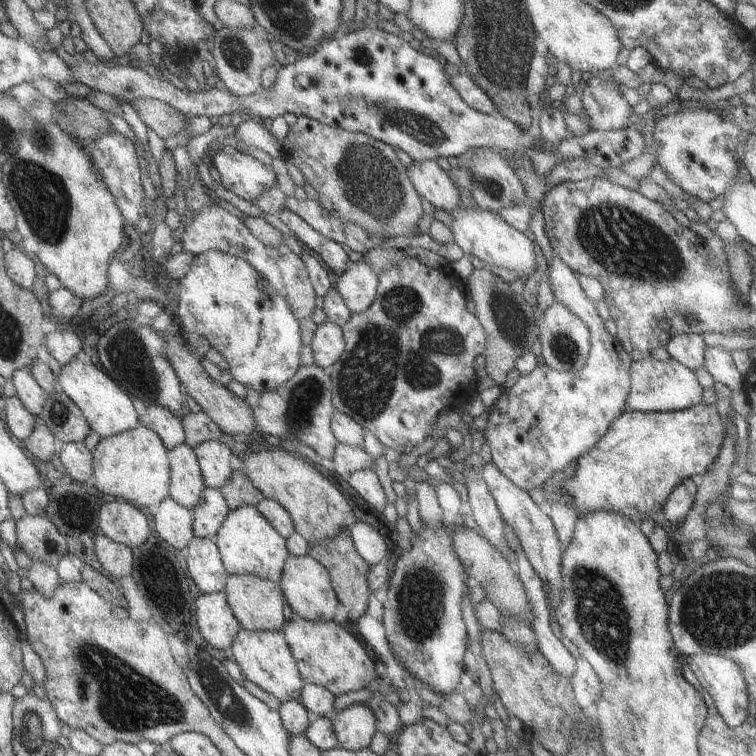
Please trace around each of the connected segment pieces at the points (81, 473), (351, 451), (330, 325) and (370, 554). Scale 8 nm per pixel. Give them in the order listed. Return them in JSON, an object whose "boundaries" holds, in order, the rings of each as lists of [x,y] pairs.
{"boundaries":[[[[84,442],[60,445],[58,454],[72,480],[89,484],[93,476],[93,454]]],[[[338,443],[331,456],[331,466],[332,471],[340,474],[345,480],[349,474],[357,470],[375,470],[376,462],[366,454],[366,451],[362,447],[353,447],[344,443]]],[[[328,320],[319,324],[309,345],[313,350],[314,362],[329,371],[345,349],[342,327]]],[[[358,521],[349,528],[356,552],[370,565],[386,562],[388,546],[377,529],[364,521]]]]}

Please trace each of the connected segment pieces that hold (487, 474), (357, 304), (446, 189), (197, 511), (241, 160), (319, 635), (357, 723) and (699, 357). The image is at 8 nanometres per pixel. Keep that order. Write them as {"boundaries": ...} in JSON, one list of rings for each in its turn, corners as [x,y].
{"boundaries":[[[[492,461],[485,464],[481,473],[483,474],[484,482],[488,485],[488,488],[496,501],[500,514],[505,520],[505,524],[512,526],[513,532],[518,537],[518,540],[520,540],[523,552],[527,556],[532,568],[534,568],[536,574],[540,576],[543,582],[546,582],[547,588],[550,590],[550,593],[548,594],[549,604],[552,604],[552,608],[557,607],[559,605],[561,592],[563,591],[563,576],[561,573],[563,548],[550,516],[545,513],[545,510],[540,505],[536,504],[532,498],[530,498],[529,491],[518,488],[508,477],[505,477],[504,474],[499,471],[499,468]]],[[[363,260],[348,261],[347,269],[336,282],[336,290],[344,299],[351,314],[360,314],[370,308],[377,295],[378,275]]],[[[432,160],[414,161],[407,168],[415,191],[426,198],[434,208],[452,212],[460,204],[460,190],[438,163]]],[[[205,487],[201,500],[192,509],[194,537],[214,538],[230,511],[231,508],[220,489]]],[[[224,141],[222,149],[220,149],[214,156],[214,159],[212,159],[212,163],[220,173],[222,186],[224,186],[226,190],[234,192],[236,196],[245,198],[250,202],[258,198],[266,189],[277,182],[277,176],[273,169],[256,160],[251,155],[241,153],[236,146],[226,141]]],[[[295,616],[282,628],[290,652],[305,683],[328,689],[334,696],[375,686],[380,679],[364,645],[335,621],[309,621]]],[[[353,703],[330,714],[339,746],[349,751],[366,748],[377,733],[376,715],[364,703]]],[[[677,334],[671,336],[665,344],[671,358],[695,371],[703,366],[707,349],[701,334]]]]}

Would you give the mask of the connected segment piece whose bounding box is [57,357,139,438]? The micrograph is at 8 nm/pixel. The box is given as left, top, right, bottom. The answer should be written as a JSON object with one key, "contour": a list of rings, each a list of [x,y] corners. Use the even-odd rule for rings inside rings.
{"contour":[[[74,357],[62,367],[57,377],[57,386],[59,391],[67,394],[68,398],[83,412],[91,430],[98,432],[102,438],[139,425],[139,415],[128,393],[120,390],[120,386],[112,380],[109,372],[104,372],[104,369],[93,363],[84,363]]]}

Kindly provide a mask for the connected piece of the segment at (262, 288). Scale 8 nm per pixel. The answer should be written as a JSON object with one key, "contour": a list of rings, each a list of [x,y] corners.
{"contour":[[[210,249],[203,253],[198,253],[191,265],[191,270],[176,282],[178,285],[177,290],[174,293],[176,298],[176,304],[170,310],[172,315],[176,319],[176,324],[180,326],[182,332],[196,332],[200,336],[204,336],[211,345],[212,349],[216,349],[222,356],[228,361],[230,374],[235,381],[245,384],[248,389],[255,390],[256,392],[266,392],[278,388],[283,382],[286,382],[300,366],[300,351],[302,346],[302,340],[300,339],[300,327],[298,326],[298,319],[294,314],[294,311],[290,308],[289,302],[280,294],[274,287],[260,275],[255,274],[253,266],[250,266],[249,262],[246,262],[243,258],[220,252],[216,249]]]}

